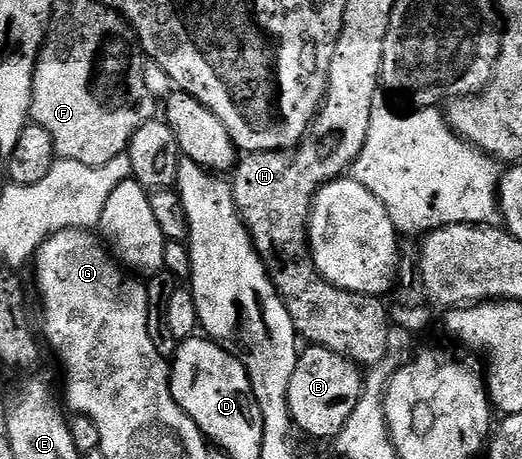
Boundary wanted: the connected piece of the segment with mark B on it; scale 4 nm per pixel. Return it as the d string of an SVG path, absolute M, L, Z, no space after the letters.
M304 346L299 352L288 391L289 413L294 426L315 439L334 440L361 401L364 378L359 364L324 347Z

